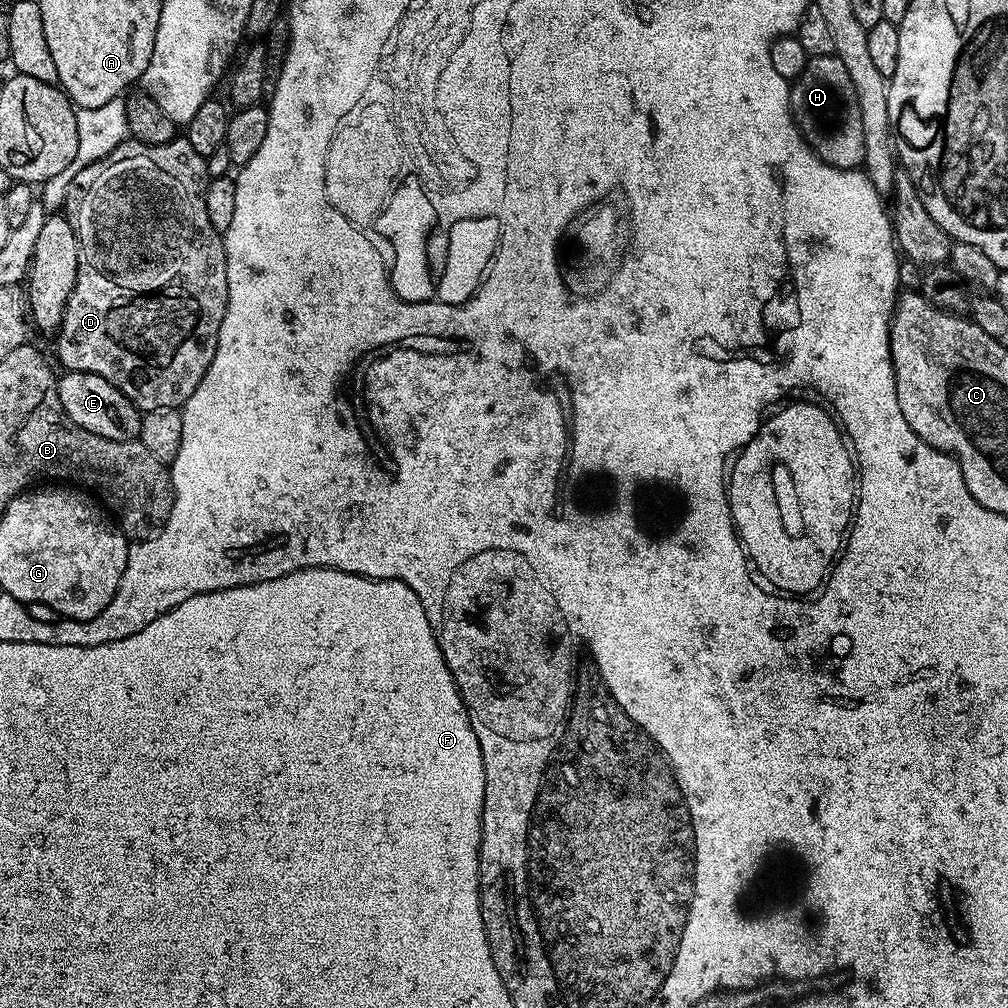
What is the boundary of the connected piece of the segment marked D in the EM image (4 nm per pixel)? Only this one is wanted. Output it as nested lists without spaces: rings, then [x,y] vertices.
[[[177,138],[162,146],[133,143],[131,147],[129,152],[120,150],[111,158],[86,166],[75,174],[73,182],[70,183],[62,212],[68,217],[78,242],[78,274],[54,339],[56,356],[65,364],[63,367],[67,371],[89,372],[106,378],[106,382],[122,390],[122,394],[130,398],[133,406],[145,413],[163,408],[180,408],[188,401],[190,394],[194,394],[198,382],[202,382],[206,370],[214,362],[222,318],[228,309],[228,273],[224,237],[214,230],[214,226],[210,226],[210,218],[206,218],[204,195],[210,179],[207,159],[198,155],[187,138]]]

